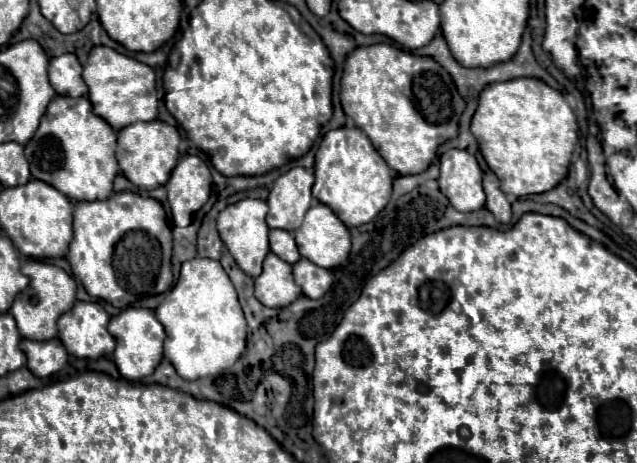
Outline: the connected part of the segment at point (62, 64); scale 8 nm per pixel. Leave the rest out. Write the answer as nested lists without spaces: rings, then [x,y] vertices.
[[[73,53],[55,57],[49,63],[51,87],[57,93],[63,93],[63,95],[69,95],[69,97],[87,95],[89,89],[87,89],[87,83],[83,81],[81,73],[83,73],[83,67],[81,67],[81,63],[77,61],[77,57]]]

